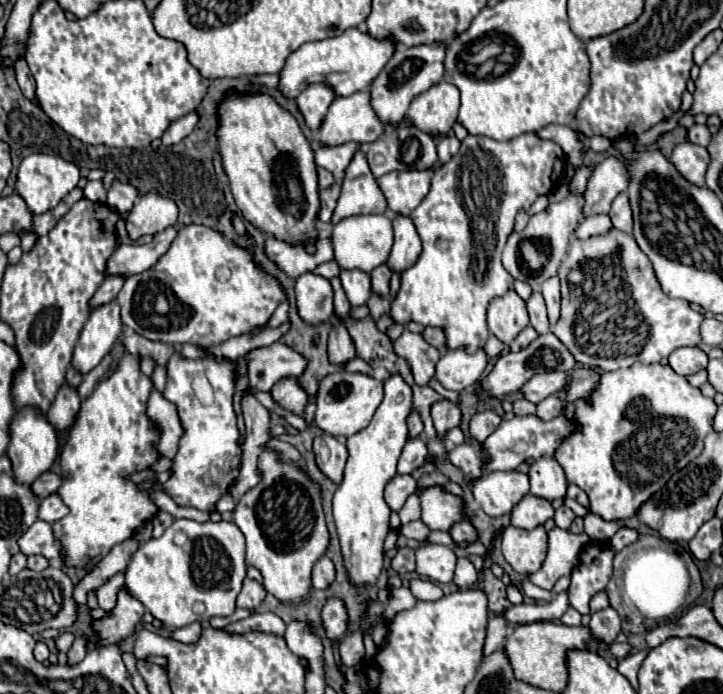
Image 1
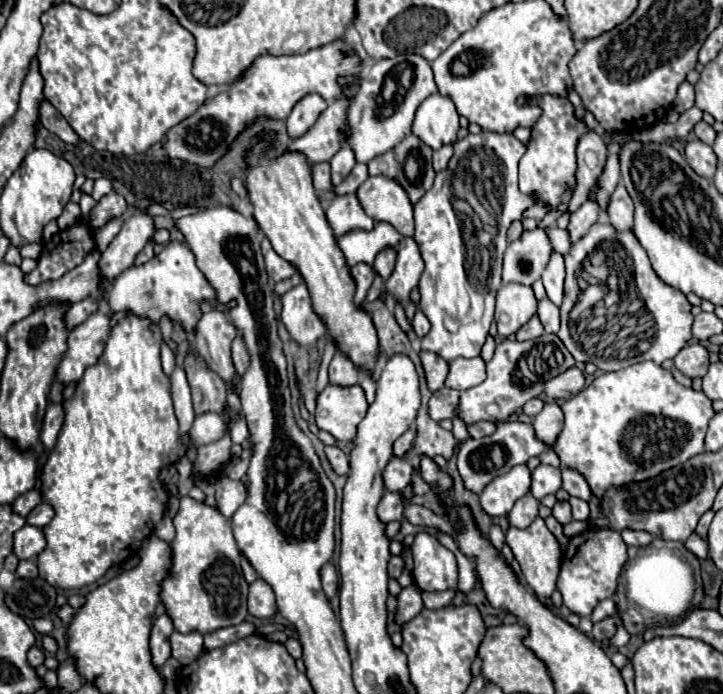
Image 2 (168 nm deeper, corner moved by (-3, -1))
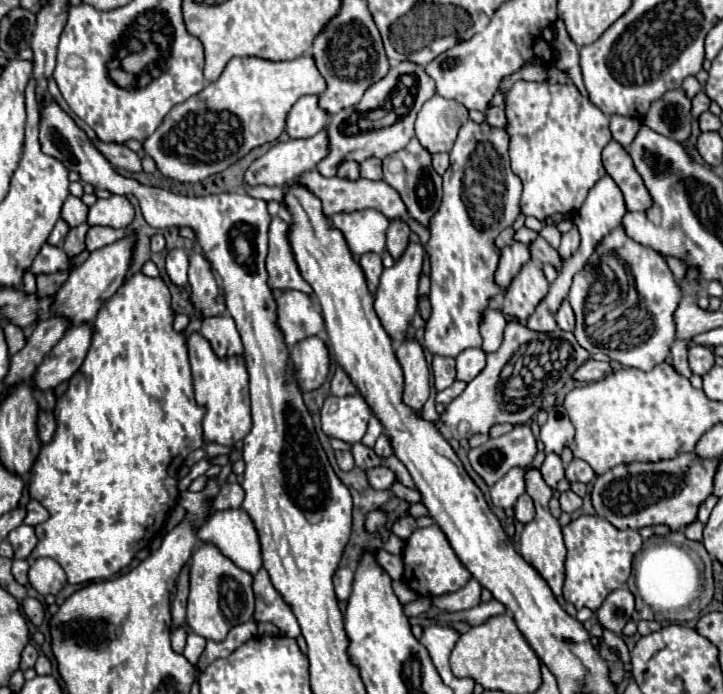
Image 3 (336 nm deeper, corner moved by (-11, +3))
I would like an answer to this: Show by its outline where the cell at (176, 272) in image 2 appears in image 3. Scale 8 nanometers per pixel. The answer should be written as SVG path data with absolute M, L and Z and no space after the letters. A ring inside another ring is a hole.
M169 250L165 258L165 268L169 272L169 278L173 284L179 288L187 284L187 268L189 268L189 258L185 250Z

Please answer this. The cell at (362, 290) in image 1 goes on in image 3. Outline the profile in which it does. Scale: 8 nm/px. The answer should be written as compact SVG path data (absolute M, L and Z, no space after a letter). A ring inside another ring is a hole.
M363 254L361 260L359 260L359 266L363 268L365 272L365 278L367 278L367 286L369 286L369 292L375 294L377 286L379 286L379 278L381 278L381 272L383 272L383 264L381 264L381 256L379 254Z

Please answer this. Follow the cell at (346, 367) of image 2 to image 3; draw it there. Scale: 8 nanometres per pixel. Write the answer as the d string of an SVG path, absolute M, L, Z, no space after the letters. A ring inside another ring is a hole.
M337 366L335 374L333 374L331 394L335 394L335 396L351 396L351 394L357 394L357 388L353 386L353 382L349 380L349 376L343 372L341 366Z

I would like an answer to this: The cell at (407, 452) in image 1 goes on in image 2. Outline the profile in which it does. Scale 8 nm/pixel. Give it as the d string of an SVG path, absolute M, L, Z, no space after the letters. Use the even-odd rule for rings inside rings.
M393 456L383 472L383 480L385 480L385 488L387 490L397 490L401 492L409 480L411 480L411 474L413 474L413 468L411 464L403 458L403 456Z

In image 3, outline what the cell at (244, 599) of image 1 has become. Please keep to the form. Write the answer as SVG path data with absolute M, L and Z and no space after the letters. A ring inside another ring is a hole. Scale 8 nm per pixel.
M261 568L253 576L253 590L255 590L255 622L271 622L275 624L285 636L297 638L299 636L299 622L291 612L291 606L283 600L283 596L275 590L269 580L265 568Z

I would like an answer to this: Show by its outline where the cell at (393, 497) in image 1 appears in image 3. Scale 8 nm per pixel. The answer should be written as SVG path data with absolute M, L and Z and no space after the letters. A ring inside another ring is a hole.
M373 510L373 512L369 512L369 514L367 514L367 520L365 520L365 530L373 534L373 532L377 532L381 526L385 526L385 522L387 522L385 512L381 512L381 510Z

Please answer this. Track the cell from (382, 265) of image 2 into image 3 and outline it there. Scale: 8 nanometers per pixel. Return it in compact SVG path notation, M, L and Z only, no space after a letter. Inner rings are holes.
M391 220L389 224L389 230L387 230L387 250L391 252L391 256L397 260L403 250L407 248L409 244L409 234L411 234L411 228L407 224L407 220Z

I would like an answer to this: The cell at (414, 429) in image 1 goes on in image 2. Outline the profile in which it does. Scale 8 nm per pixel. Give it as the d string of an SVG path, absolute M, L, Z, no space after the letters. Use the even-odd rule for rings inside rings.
M407 430L397 442L395 442L395 446L393 446L393 452L395 452L395 456L403 456L403 454L407 454L409 450L411 450L411 446L413 446L413 440L415 440L415 430Z

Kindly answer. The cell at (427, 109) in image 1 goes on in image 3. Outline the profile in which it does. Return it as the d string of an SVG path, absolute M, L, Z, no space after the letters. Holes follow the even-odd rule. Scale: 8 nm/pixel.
M433 96L425 102L417 116L417 140L423 144L423 148L427 148L429 154L449 152L453 148L457 130L467 122L467 118L467 108L463 104Z

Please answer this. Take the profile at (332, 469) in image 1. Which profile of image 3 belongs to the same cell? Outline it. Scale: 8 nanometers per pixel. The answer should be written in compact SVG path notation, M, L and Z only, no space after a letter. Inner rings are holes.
M337 450L337 452L335 452L335 458L337 458L337 466L339 466L341 470L353 470L353 468L355 468L355 462L353 462L351 452L341 452L341 450Z

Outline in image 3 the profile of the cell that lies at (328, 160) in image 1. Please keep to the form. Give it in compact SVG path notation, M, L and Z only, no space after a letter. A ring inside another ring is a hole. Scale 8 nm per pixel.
M343 162L337 170L337 176L339 178L345 178L345 180L359 180L359 164L357 162Z

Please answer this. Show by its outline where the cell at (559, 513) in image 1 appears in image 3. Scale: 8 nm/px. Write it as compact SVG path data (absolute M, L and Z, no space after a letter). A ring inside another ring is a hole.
M571 490L561 492L559 500L561 500L561 510L567 512L567 514L573 514L575 510L581 508L581 498L579 498L575 492L571 492Z

